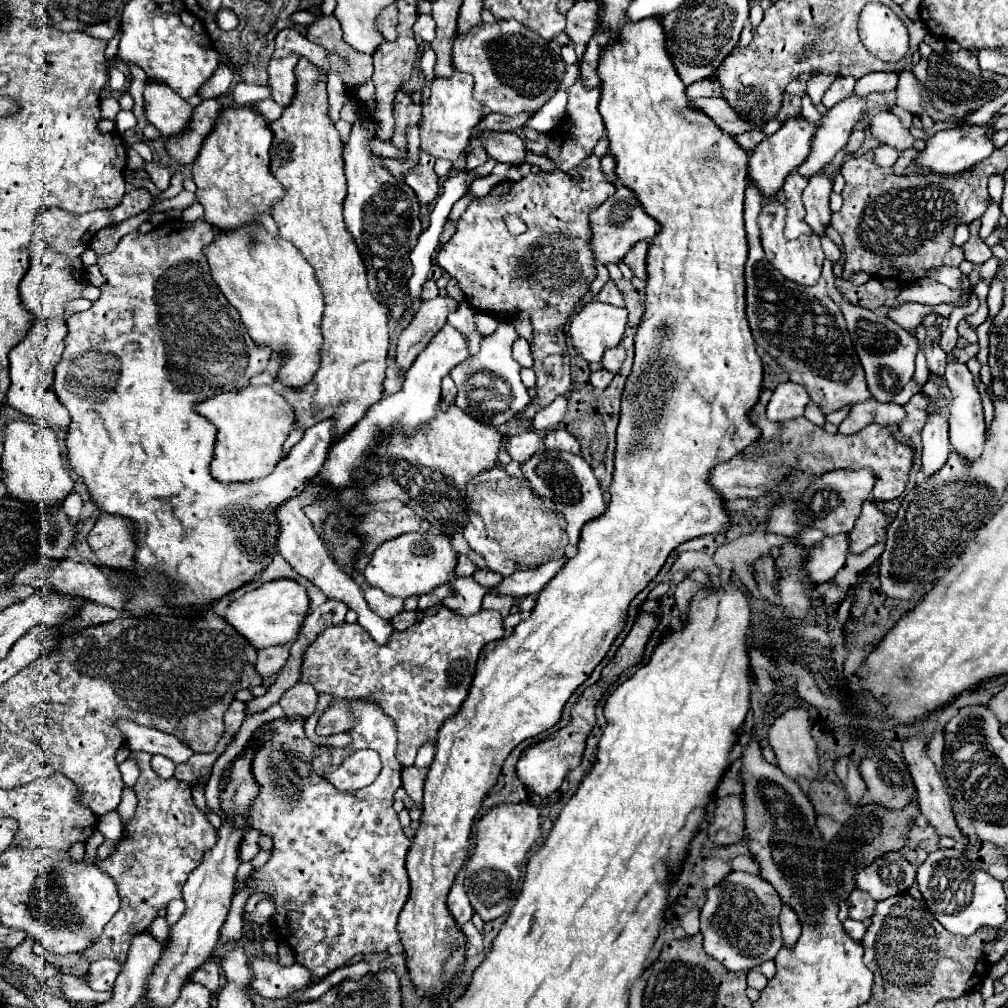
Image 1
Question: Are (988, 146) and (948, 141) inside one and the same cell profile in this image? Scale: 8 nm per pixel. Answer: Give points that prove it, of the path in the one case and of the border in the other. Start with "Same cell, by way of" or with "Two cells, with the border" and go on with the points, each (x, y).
Same cell, by way of (952, 145)

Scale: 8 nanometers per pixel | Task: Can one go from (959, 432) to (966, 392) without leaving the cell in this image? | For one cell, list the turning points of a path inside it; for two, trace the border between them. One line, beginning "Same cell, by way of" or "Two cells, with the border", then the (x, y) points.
Same cell, by way of (966, 413)

